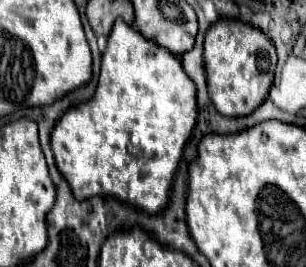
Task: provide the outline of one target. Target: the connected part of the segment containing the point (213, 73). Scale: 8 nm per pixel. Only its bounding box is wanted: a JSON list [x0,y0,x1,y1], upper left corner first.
[204,18,276,116]

